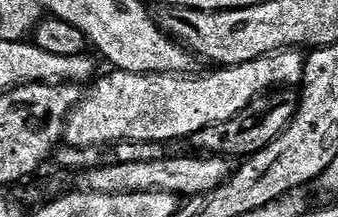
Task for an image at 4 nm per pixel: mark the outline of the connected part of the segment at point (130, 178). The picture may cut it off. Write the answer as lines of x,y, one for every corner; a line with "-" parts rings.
167,154
156,162
124,162
103,168
93,168
81,173
81,187
87,193
96,194
134,194
142,191
173,192
179,198
189,198
208,194
216,190
234,172
233,159
225,156
207,156
205,154
189,154
190,156
174,156

